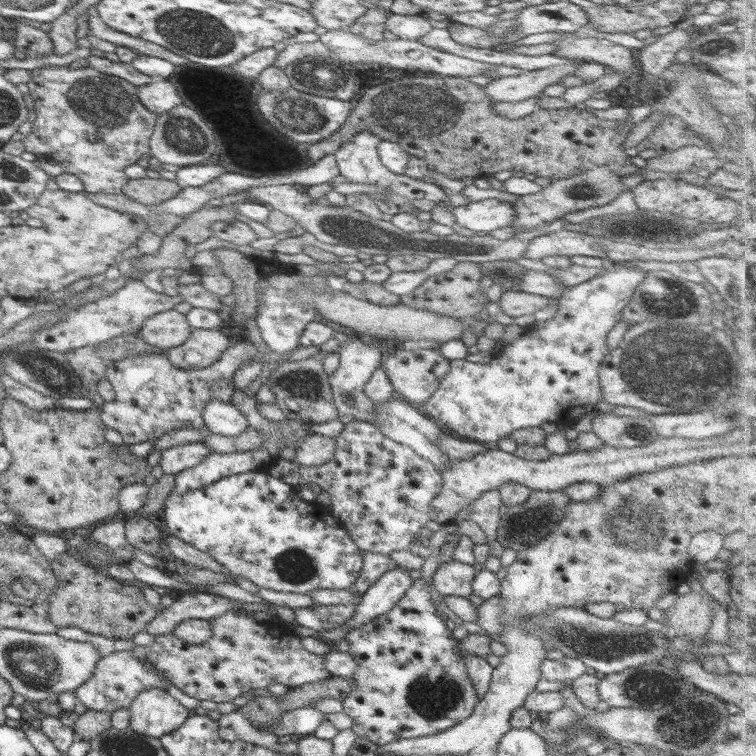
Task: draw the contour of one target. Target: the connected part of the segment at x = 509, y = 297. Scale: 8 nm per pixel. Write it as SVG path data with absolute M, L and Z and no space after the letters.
M508 290L501 293L496 304L503 314L516 317L523 316L523 314L533 314L536 310L545 308L549 304L557 305L557 299Z

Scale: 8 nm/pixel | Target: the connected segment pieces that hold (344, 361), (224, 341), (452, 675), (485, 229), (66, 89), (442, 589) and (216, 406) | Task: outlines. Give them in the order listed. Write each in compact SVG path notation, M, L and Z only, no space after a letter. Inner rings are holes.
M355 338L355 340L347 340L340 344L337 350L339 354L338 366L335 371L328 376L331 389L333 404L337 411L337 418L344 425L348 422L358 420L371 423L375 420L375 407L373 402L363 392L364 384L371 378L371 374L375 372L375 368L379 367L383 355L377 348L371 348L365 339Z
M192 329L189 337L187 337L187 340L185 340L183 344L168 348L164 354L165 357L167 357L167 361L169 361L171 365L175 365L175 368L200 369L205 368L207 365L214 364L214 362L219 359L221 352L230 346L229 342L231 342L231 340L225 337L219 329Z
M416 579L389 612L375 616L375 618L372 618L369 622L365 622L365 624L359 626L359 628L347 631L344 639L349 645L347 653L352 657L355 663L355 671L353 671L353 674L350 676L351 682L353 682L353 686L355 687L343 697L341 705L342 711L351 718L352 723L350 729L357 737L366 738L378 747L379 745L384 745L394 740L434 735L461 722L473 712L473 707L478 701L477 695L475 695L475 689L473 689L473 685L471 685L471 681L469 681L469 677L467 677L466 666L463 663L462 656L460 656L459 644L452 638L452 632L450 629L447 629L445 622L439 618L440 616L436 613L436 607L431 600L427 588L422 584L421 580Z
M494 198L453 207L451 212L455 225L471 230L476 238L495 230L495 228L508 226L515 217L513 206L509 202Z
M43 67L40 69L31 70L31 79L26 83L29 88L28 94L31 95L32 103L35 110L35 121L32 122L30 132L28 135L23 136L20 142L23 144L25 152L31 152L31 154L41 154L46 160L55 161L63 167L63 173L75 176L83 186L85 193L105 193L105 194L121 194L122 189L127 184L128 179L123 173L123 168L133 165L137 160L142 157L149 157L149 138L153 132L157 115L148 112L139 102L137 101L136 88L131 84L116 78L115 76L101 75L97 70L89 68L79 68L77 70L70 70L65 67Z
M451 561L441 564L432 575L432 588L441 596L463 597L471 594L475 570L472 566Z
M210 400L201 410L203 425L209 432L221 436L237 436L245 431L247 419L243 418L243 413L235 408L231 403Z

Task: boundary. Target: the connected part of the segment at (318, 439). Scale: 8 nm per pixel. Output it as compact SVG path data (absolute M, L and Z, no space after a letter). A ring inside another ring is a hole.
M313 434L305 437L299 448L295 448L293 463L306 468L319 466L331 460L333 454L335 454L335 439Z

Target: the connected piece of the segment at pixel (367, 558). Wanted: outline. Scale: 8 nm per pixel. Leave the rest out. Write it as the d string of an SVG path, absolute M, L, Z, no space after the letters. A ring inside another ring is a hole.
M360 552L362 566L349 592L361 596L385 573L394 570L398 564L393 564L389 556L373 552Z

